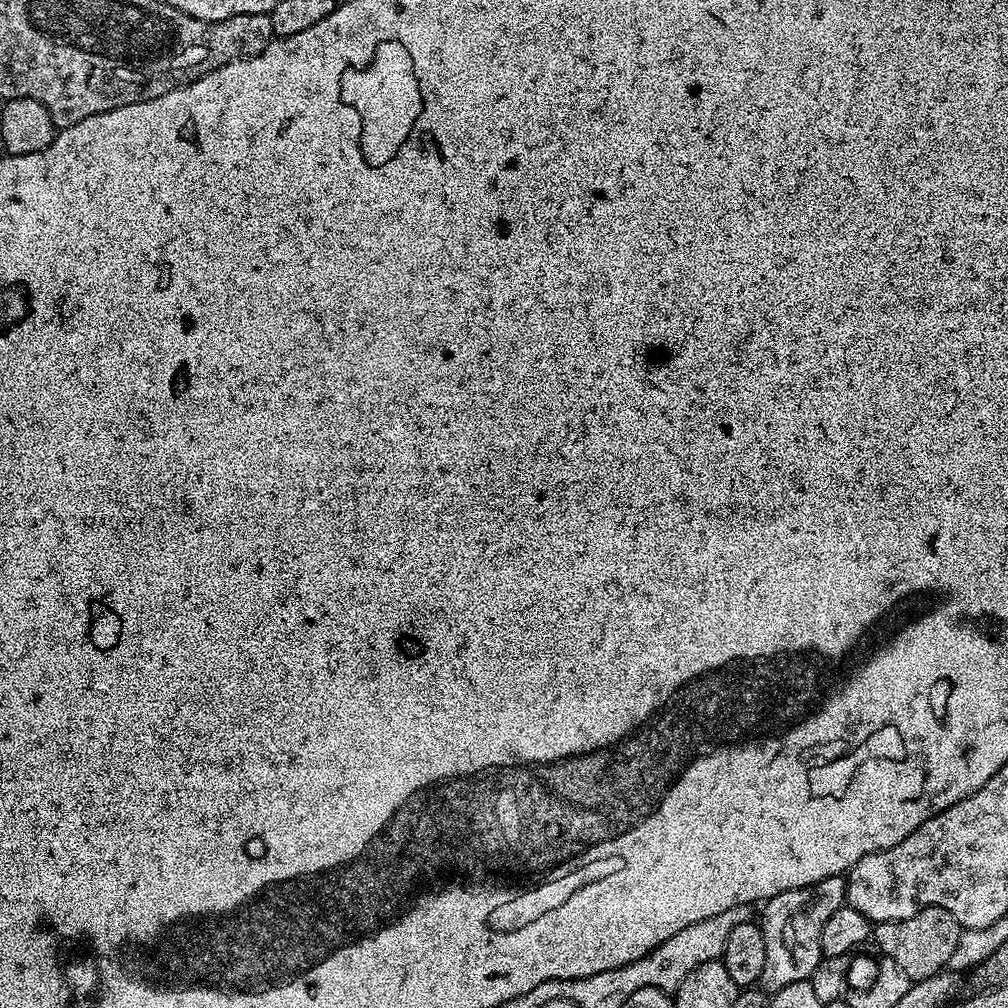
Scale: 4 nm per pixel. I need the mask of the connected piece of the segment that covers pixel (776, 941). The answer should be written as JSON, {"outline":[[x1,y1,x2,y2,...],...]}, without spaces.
{"outline":[[844,876,820,878,805,888,786,890,763,905,764,920,760,924,766,938,766,966,762,966,760,984,765,993,771,994,790,986,790,982,802,982,814,974,818,962,824,956,822,950,822,926,834,915,834,910,845,907,848,881]]}

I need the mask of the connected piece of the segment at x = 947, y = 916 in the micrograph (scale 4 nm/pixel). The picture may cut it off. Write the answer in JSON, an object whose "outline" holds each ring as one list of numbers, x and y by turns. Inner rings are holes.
{"outline":[[920,907,910,918,876,924,874,944,876,940,880,947,879,955,883,959,896,963,915,982,947,969,950,954,954,954,954,946,958,946,961,931,960,923,954,914,950,914,950,910]]}

